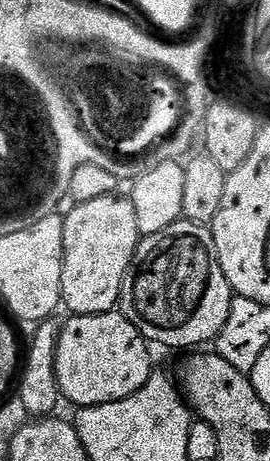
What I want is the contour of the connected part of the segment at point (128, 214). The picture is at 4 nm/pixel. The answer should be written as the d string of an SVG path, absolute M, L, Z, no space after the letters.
M112 193L78 203L74 212L63 220L64 259L60 293L63 305L69 306L73 315L105 314L116 310L124 277L142 237L131 198L119 198Z

